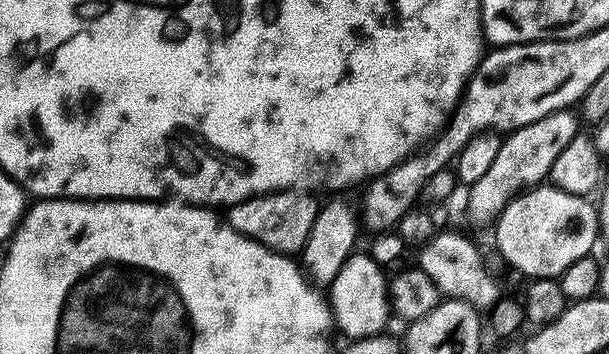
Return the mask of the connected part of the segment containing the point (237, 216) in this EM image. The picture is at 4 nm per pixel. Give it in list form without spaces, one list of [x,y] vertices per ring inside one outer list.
[[[290,190],[287,192],[270,192],[267,196],[253,196],[242,204],[234,204],[228,209],[227,222],[236,232],[244,234],[248,240],[280,253],[285,257],[292,257],[292,252],[304,253],[305,243],[311,234],[311,226],[315,222],[319,211],[314,197],[304,190]]]

